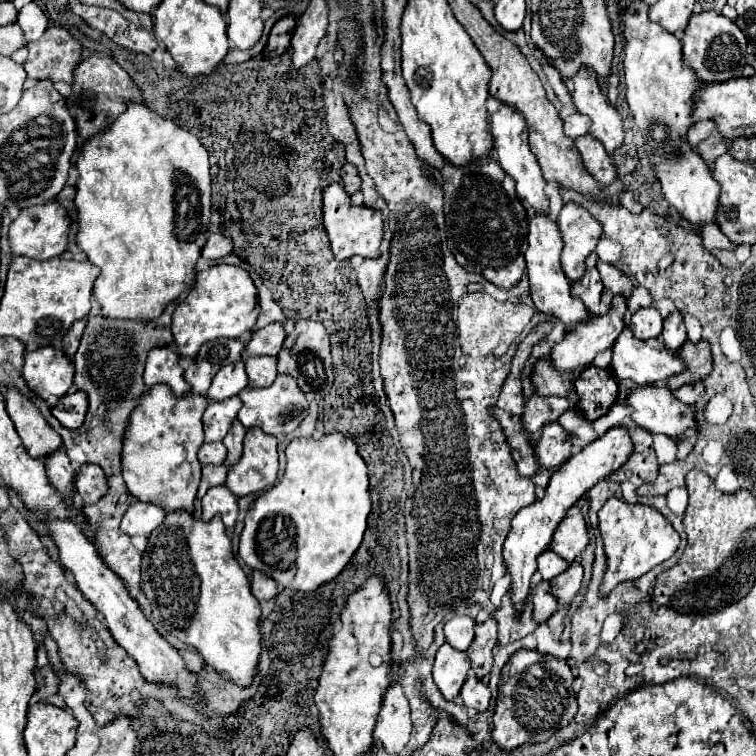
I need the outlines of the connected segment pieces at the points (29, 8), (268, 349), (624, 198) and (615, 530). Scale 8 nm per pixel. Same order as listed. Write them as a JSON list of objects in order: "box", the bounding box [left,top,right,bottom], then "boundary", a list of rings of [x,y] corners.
[{"box":[17,2,49,42],"boundary":[[[31,2],[31,4],[27,4],[27,6],[23,6],[23,8],[19,10],[19,14],[17,14],[17,24],[19,24],[21,30],[23,30],[25,42],[31,42],[31,40],[41,38],[41,34],[45,32],[49,20],[47,20],[47,16],[43,14],[43,10],[41,10],[35,2]]]},{"box":[245,322,285,356],"boundary":[[[271,322],[265,328],[259,328],[253,332],[251,340],[245,344],[247,356],[277,356],[285,340],[285,328],[279,322]]]},{"box":[620,192,641,214],"boundary":[[[623,192],[620,201],[622,205],[632,213],[639,214],[639,212],[641,212],[641,208],[639,208],[640,205],[638,204],[637,198],[632,192]]]},{"box":[599,498,679,594],"boundary":[[[609,498],[599,510],[599,532],[607,556],[607,572],[601,584],[601,594],[609,594],[619,582],[637,580],[653,566],[669,560],[679,548],[679,534],[653,506],[629,504],[625,498]]]}]

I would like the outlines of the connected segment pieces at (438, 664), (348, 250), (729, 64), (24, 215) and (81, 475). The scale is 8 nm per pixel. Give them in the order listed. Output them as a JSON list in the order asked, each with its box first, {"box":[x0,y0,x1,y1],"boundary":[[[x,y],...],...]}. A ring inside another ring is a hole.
[{"box":[433,644,469,700],"boundary":[[[443,644],[435,654],[433,680],[447,700],[453,700],[469,672],[469,656],[463,650],[455,650],[451,644]]]},{"box":[323,182,383,260],"boundary":[[[331,182],[323,188],[323,226],[325,234],[331,244],[331,252],[337,260],[351,258],[355,254],[363,258],[377,258],[379,256],[379,244],[383,236],[383,218],[381,212],[373,212],[365,206],[355,206],[349,200],[349,194],[343,190],[341,184]]]},{"box":[683,12,747,82],"boundary":[[[701,12],[689,18],[683,36],[683,60],[691,66],[701,82],[727,82],[731,78],[741,78],[745,68],[745,48],[747,38],[739,30],[735,22],[717,14],[717,12]]]},{"box":[9,200,71,260],"boundary":[[[55,200],[21,210],[21,214],[9,226],[9,246],[13,256],[29,256],[35,260],[49,260],[53,256],[61,256],[67,248],[69,224],[71,220],[65,208],[59,206]]]},{"box":[75,464,107,506],"boundary":[[[83,464],[75,474],[75,490],[83,506],[91,506],[107,494],[107,478],[95,464]]]}]

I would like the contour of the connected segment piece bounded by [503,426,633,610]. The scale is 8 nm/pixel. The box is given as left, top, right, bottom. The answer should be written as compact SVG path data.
M615 426L615 428L607 430L601 438L597 438L595 442L591 442L589 446L585 446L583 450L573 454L565 464L561 464L561 468L551 476L545 496L541 500L535 500L531 506L525 506L525 508L521 508L521 512L515 514L509 536L503 546L503 556L505 556L507 572L513 578L513 584L511 584L513 602L519 610L531 590L531 576L537 570L537 556L549 548L549 542L551 542L553 532L555 532L557 524L561 522L561 518L567 514L567 510L577 500L581 500L589 492L589 488L593 488L599 480L605 480L609 474L613 474L629 458L631 450L633 450L631 438L625 428Z

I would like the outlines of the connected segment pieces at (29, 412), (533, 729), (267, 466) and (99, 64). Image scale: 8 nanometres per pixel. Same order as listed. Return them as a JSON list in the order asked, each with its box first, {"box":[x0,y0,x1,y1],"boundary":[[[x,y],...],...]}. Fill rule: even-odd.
[{"box":[5,390,63,460],"boundary":[[[7,390],[5,394],[9,418],[19,432],[25,450],[35,460],[47,460],[53,452],[61,450],[63,442],[55,430],[47,424],[47,420],[39,414],[39,410],[29,402],[29,398],[21,396],[17,390]]]},{"box":[491,648,577,750],"boundary":[[[525,648],[517,650],[501,670],[501,688],[497,696],[493,732],[491,732],[495,744],[503,750],[513,750],[521,744],[547,742],[551,734],[565,728],[577,712],[577,694],[573,692],[573,680],[575,676],[571,674],[567,660],[555,658],[551,654],[541,654],[539,650],[525,650]]]},{"box":[225,428,277,498],"boundary":[[[249,428],[243,440],[243,456],[237,466],[229,470],[225,486],[241,498],[273,486],[277,472],[277,438],[257,428]]]},{"box":[67,52,143,142],"boundary":[[[95,52],[83,58],[73,70],[73,86],[71,86],[71,96],[67,98],[67,106],[75,118],[77,134],[81,136],[83,142],[89,138],[89,134],[97,134],[101,126],[109,126],[109,122],[117,114],[121,114],[121,110],[125,110],[127,100],[143,102],[135,82],[111,56],[103,52]]]}]

